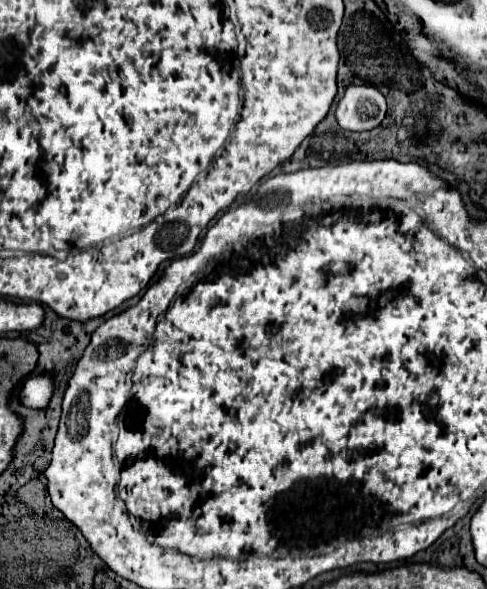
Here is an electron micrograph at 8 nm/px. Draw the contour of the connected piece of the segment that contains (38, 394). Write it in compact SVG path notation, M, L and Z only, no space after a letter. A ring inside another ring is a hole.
M42 373L34 379L28 379L20 391L20 403L30 409L46 409L54 393L54 377L50 373Z

